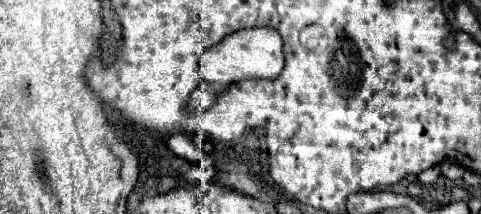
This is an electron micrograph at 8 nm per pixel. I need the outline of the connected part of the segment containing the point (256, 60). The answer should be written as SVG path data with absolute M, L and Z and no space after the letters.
M248 28L238 30L226 36L222 42L208 48L202 56L202 74L204 80L210 80L210 88L198 88L190 98L188 112L203 113L212 106L212 98L216 90L246 78L276 78L284 68L284 54L282 54L282 38L274 28Z

